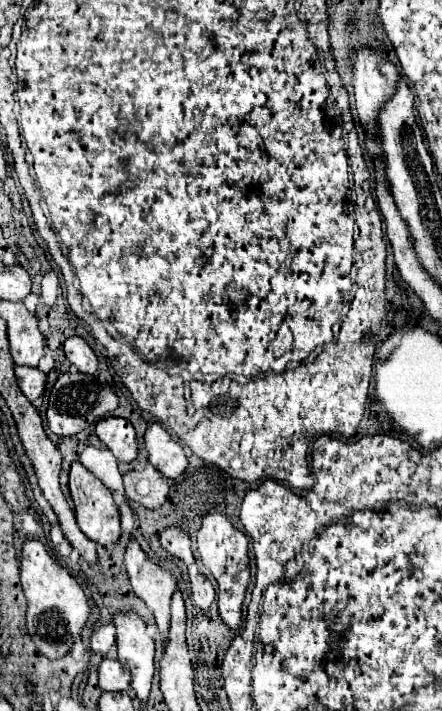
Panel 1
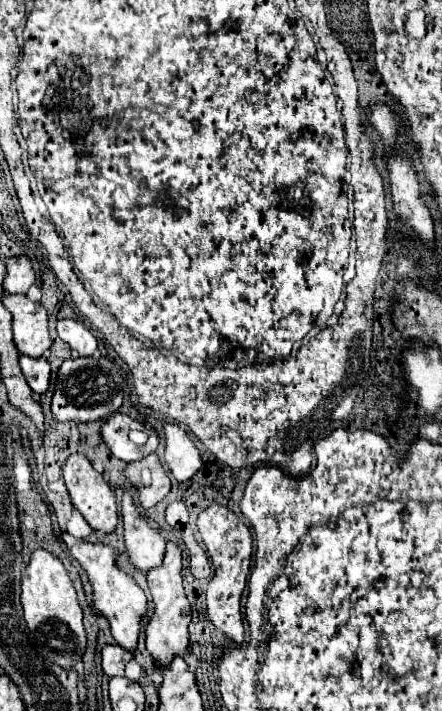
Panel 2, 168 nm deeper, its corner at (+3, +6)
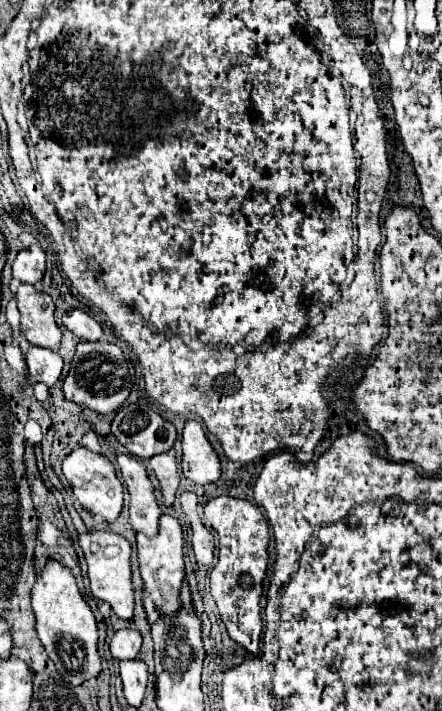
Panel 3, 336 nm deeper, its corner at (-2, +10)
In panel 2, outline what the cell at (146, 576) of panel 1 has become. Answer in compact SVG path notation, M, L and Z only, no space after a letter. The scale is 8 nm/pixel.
M129 491L123 493L121 517L125 527L125 547L131 561L145 573L161 565L165 555L165 539L143 519L141 509L133 503Z

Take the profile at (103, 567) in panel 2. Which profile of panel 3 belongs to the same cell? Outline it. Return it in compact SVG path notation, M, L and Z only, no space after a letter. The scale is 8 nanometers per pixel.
M90 531L78 535L78 543L84 551L88 563L88 577L90 577L90 591L96 599L110 603L116 617L124 621L132 621L134 617L134 591L132 591L132 571L130 571L130 543L112 531Z

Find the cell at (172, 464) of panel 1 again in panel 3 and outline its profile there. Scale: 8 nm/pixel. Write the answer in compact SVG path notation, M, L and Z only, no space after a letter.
M188 421L182 431L182 473L188 481L208 485L220 477L220 461L198 421Z

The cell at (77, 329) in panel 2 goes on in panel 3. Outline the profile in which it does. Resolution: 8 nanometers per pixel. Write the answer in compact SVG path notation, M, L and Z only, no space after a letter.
M74 309L68 315L64 315L62 323L66 329L70 329L76 337L80 337L84 341L98 341L102 337L100 323L96 323L90 315L86 315L80 309Z

